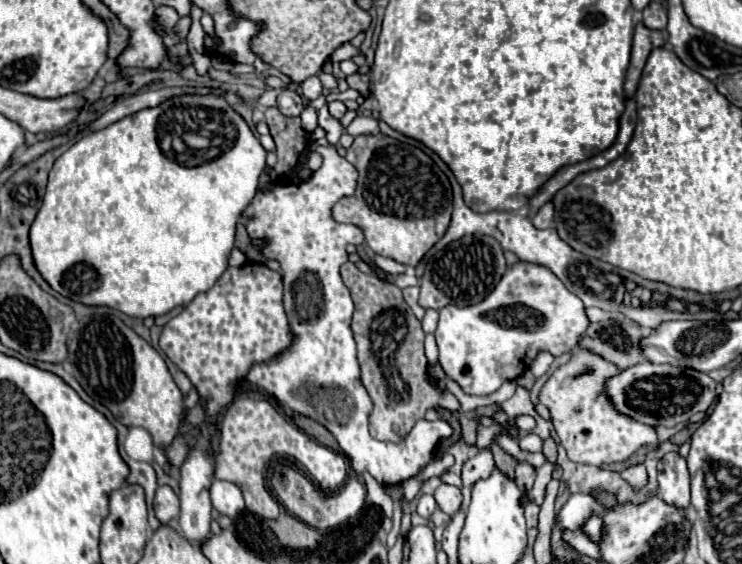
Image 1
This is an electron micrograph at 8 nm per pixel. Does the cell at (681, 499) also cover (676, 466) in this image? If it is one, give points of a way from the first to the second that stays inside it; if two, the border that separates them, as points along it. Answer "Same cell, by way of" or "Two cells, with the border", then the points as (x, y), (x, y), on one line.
Same cell, by way of (684, 494)

